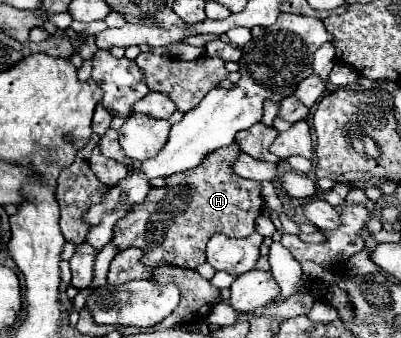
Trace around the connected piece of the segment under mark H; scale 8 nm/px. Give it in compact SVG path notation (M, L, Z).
M234 144L226 150L216 150L210 158L204 158L194 170L174 174L160 190L150 190L142 206L134 206L114 226L114 244L120 250L136 246L146 252L146 264L174 264L196 270L204 264L206 242L214 234L228 234L232 238L244 238L254 232L254 220L262 212L260 182L240 178L230 170L230 162L240 154Z

